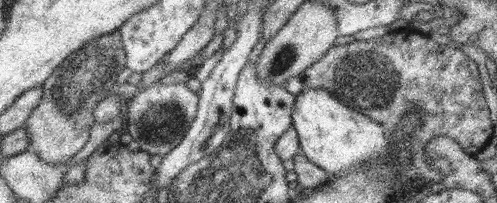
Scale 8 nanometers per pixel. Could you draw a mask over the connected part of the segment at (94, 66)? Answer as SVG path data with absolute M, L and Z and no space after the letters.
M117 30L86 42L66 56L40 85L42 97L24 126L29 137L27 149L34 151L40 161L54 167L74 157L88 141L90 127L94 124L92 108L114 89L116 75L125 65L126 55Z

